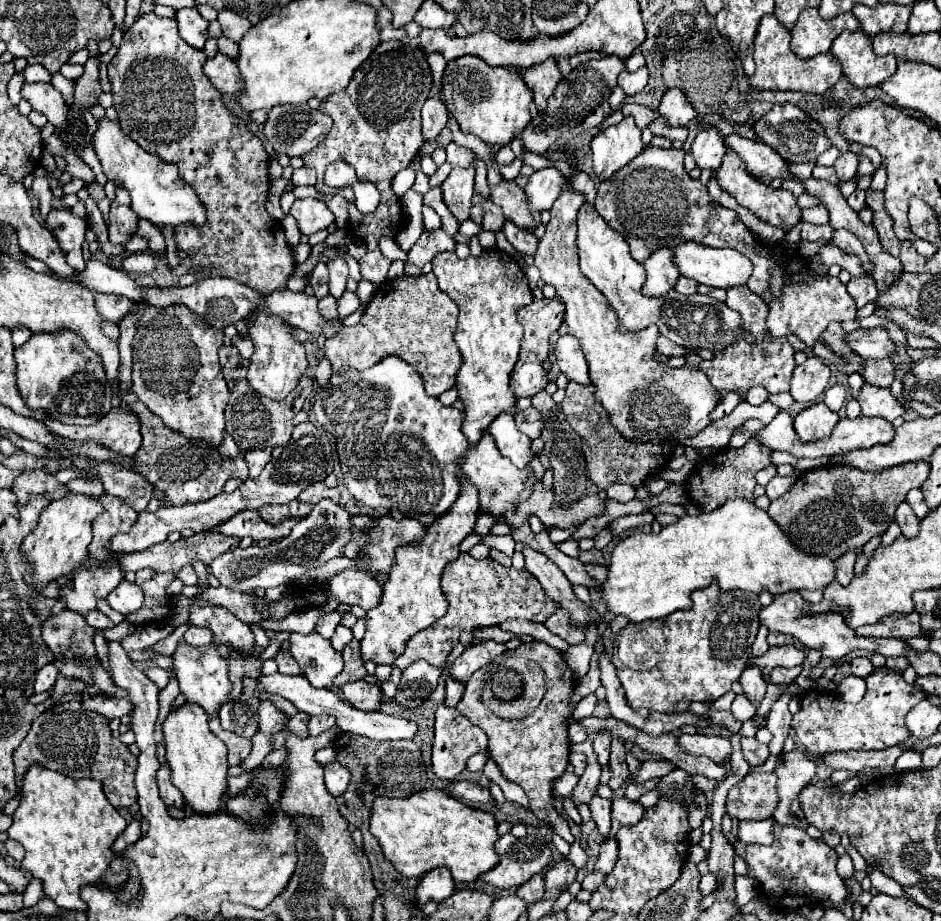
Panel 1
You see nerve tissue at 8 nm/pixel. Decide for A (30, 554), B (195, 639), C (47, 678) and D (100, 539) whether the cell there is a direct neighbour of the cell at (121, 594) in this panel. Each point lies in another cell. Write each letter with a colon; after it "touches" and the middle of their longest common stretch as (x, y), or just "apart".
A: apart
B: apart
C: apart
D: apart

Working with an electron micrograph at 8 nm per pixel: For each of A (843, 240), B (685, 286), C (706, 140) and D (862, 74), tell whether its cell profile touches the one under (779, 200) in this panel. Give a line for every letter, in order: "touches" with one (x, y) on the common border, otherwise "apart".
A: apart
B: apart
C: touches (722, 160)
D: apart

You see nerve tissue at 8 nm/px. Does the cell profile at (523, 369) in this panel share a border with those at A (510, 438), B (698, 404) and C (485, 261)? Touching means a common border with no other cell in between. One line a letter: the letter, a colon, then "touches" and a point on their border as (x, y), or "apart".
A: apart
B: touches (563, 307)
C: touches (519, 348)

